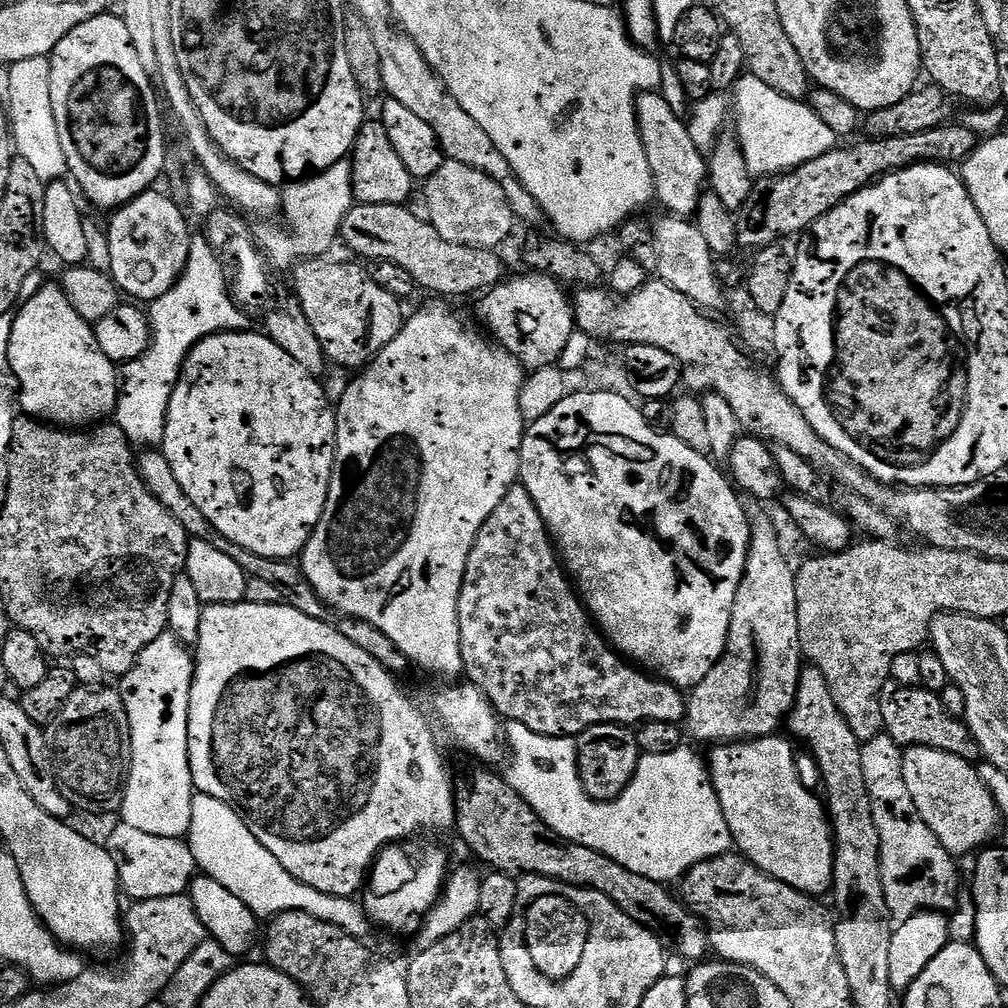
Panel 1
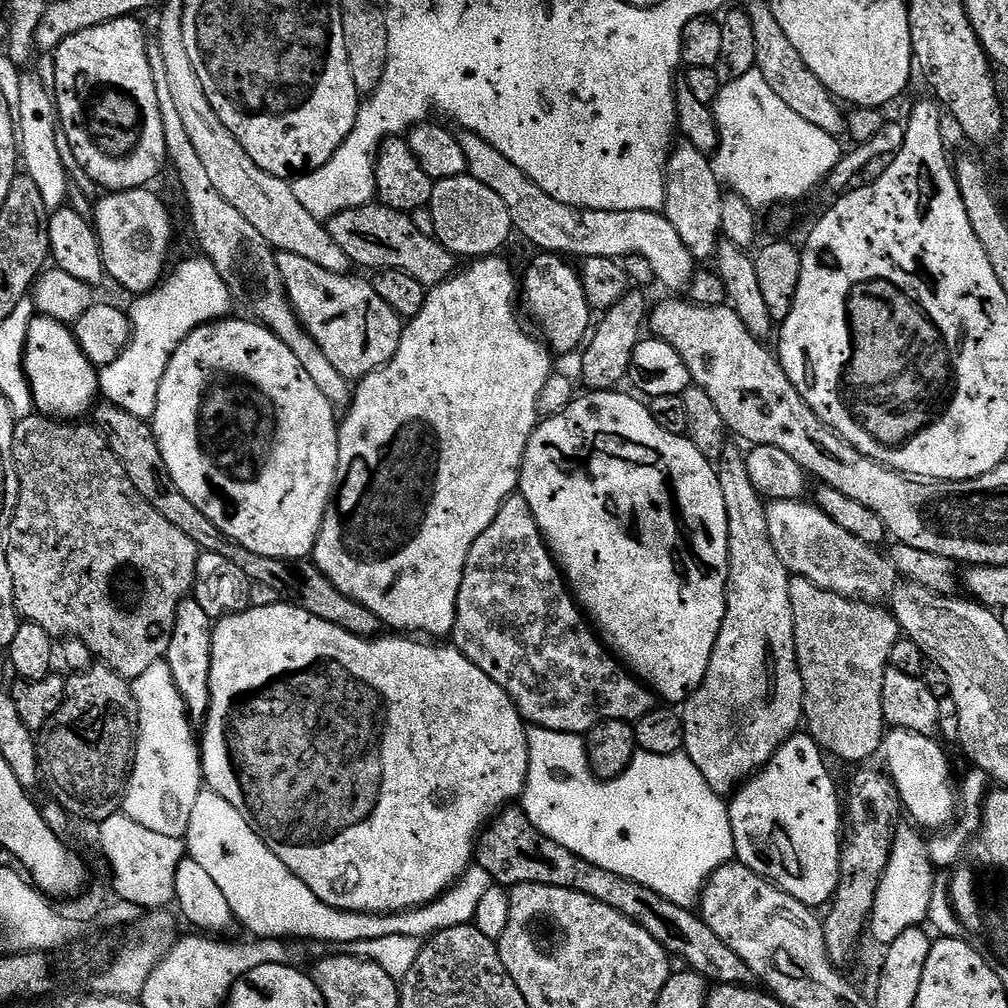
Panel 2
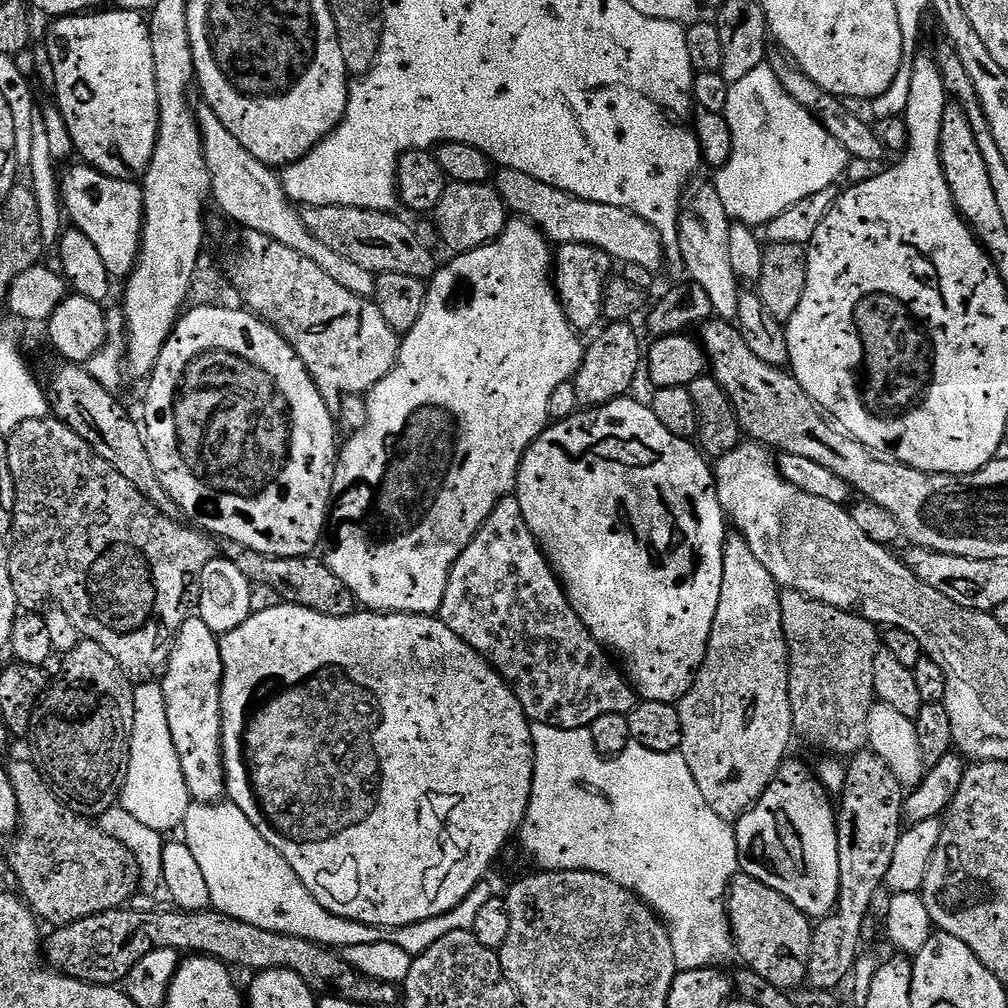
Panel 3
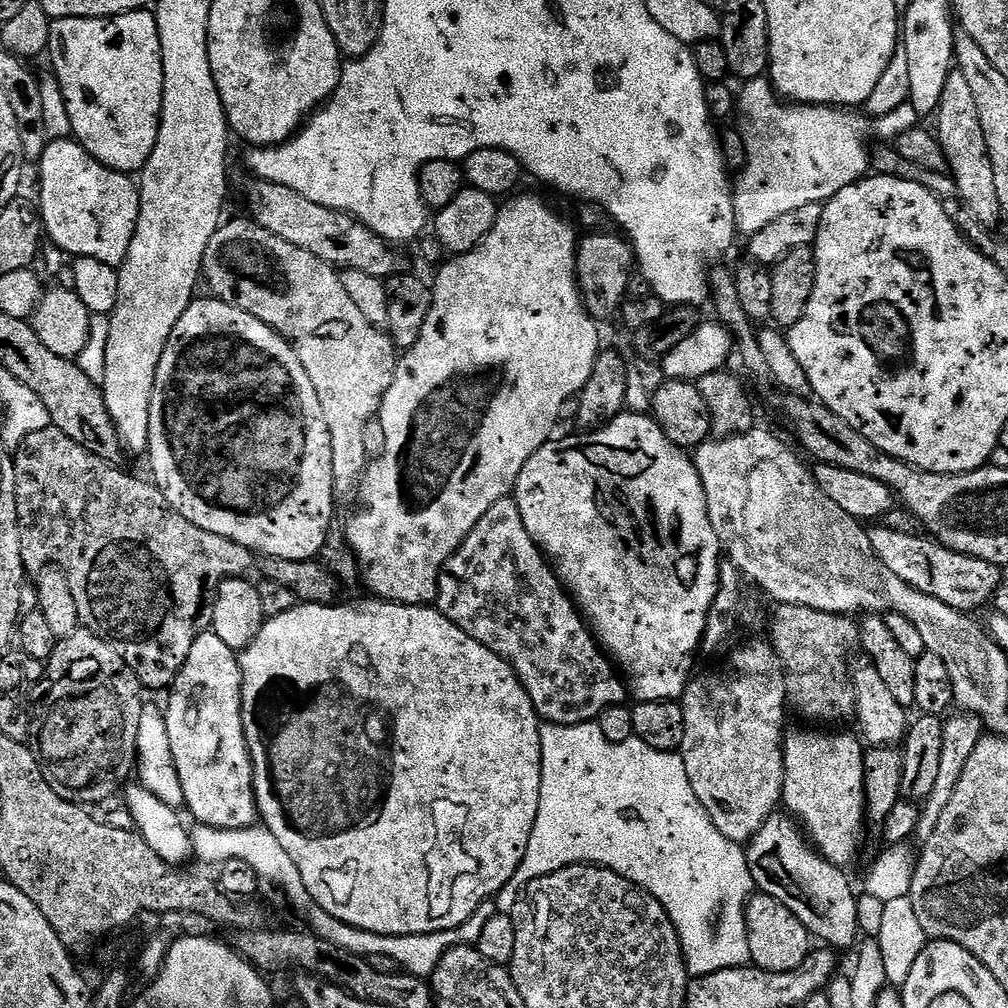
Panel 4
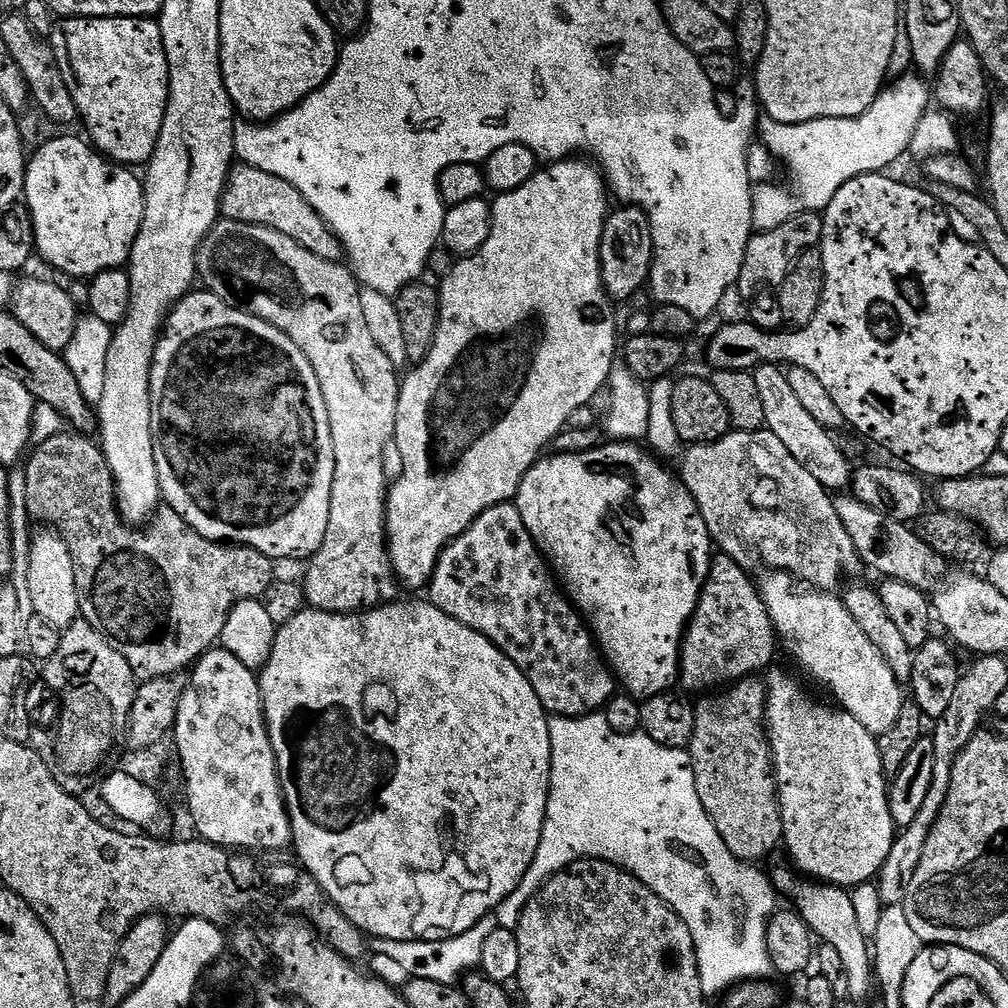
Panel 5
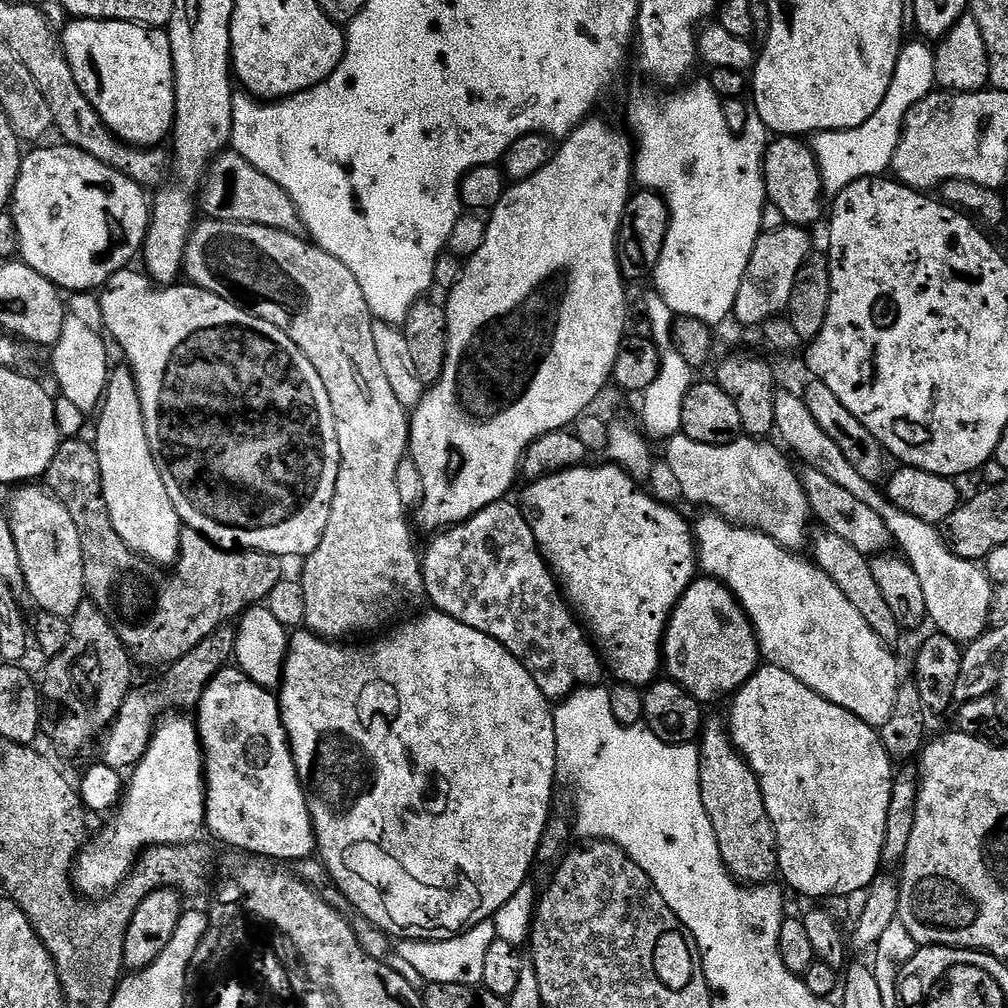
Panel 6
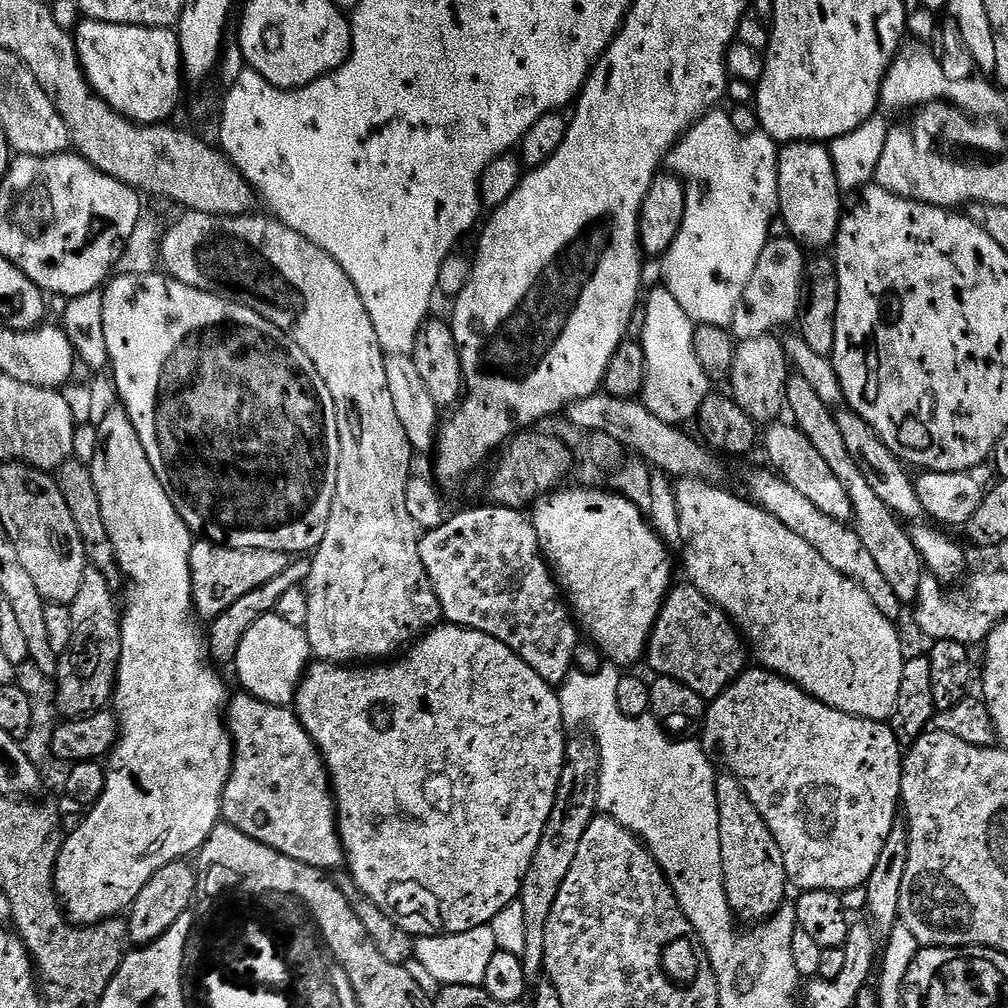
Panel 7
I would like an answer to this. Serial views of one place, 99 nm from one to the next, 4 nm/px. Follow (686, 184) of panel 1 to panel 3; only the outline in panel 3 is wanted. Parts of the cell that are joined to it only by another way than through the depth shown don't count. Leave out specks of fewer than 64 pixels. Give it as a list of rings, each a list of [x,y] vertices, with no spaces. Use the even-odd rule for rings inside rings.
[[[712,182],[706,184],[693,183],[684,193],[684,198],[680,206],[680,260],[684,268],[688,271],[687,279],[693,284],[702,286],[706,294],[710,294],[710,306],[713,313],[719,319],[729,322],[735,321],[740,305],[740,294],[742,291],[741,281],[737,279],[734,267],[730,264],[730,219],[722,201],[718,196],[718,190]]]

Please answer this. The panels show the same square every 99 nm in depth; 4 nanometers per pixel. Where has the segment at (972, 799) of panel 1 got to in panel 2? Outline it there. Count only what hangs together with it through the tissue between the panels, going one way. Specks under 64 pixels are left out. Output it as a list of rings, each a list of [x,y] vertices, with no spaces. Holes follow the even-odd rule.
[[[892,728],[884,738],[883,767],[898,790],[903,811],[905,808],[921,829],[947,829],[958,816],[958,788],[952,785],[952,768],[939,743],[939,739],[901,728]]]

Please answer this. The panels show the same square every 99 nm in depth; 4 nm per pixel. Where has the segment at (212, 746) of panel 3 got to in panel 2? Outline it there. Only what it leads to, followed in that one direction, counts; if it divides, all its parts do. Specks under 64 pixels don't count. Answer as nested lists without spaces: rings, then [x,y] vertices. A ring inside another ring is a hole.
[[[195,598],[181,600],[174,618],[174,630],[170,638],[166,662],[186,702],[189,717],[196,722],[203,721],[210,706],[210,658],[212,657],[213,627],[213,617],[208,616],[206,610],[202,610],[202,606],[198,606]]]

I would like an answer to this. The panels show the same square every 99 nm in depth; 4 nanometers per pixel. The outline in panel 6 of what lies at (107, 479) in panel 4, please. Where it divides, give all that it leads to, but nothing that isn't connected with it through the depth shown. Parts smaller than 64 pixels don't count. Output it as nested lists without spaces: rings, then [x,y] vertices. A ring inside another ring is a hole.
[[[65,439],[54,454],[48,471],[42,477],[49,492],[64,504],[78,526],[84,563],[84,590],[87,599],[112,623],[125,648],[148,664],[171,666],[181,660],[198,642],[225,627],[249,608],[267,601],[270,590],[285,579],[284,564],[268,552],[223,552],[215,548],[200,532],[185,531],[180,538],[180,554],[176,558],[173,576],[163,576],[161,569],[150,560],[136,555],[118,538],[104,505],[104,491],[95,447],[84,440]]]

